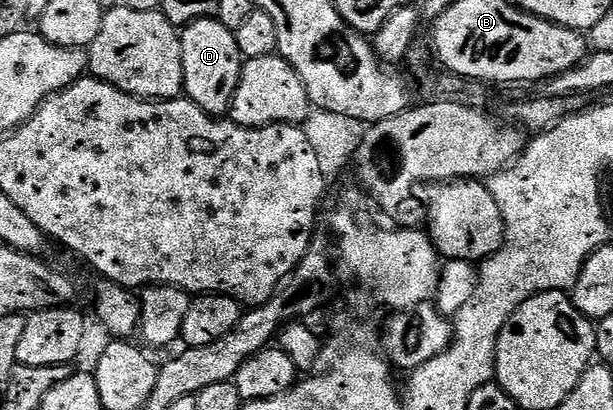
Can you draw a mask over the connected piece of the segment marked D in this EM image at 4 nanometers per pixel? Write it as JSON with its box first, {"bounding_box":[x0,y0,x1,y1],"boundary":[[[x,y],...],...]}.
{"bounding_box":[181,19,243,118],"boundary":[[[218,19],[197,20],[181,29],[182,61],[184,62],[185,99],[190,100],[200,110],[215,118],[227,115],[232,106],[232,98],[236,94],[236,86],[240,82],[243,59],[236,46],[234,33],[228,30]]]}

